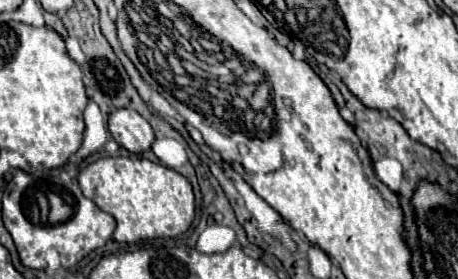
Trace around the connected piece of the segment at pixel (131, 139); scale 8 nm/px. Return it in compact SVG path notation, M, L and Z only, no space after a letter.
M127 108L111 112L109 132L119 146L127 148L133 154L151 150L151 142L155 142L155 132L151 124L141 114Z

